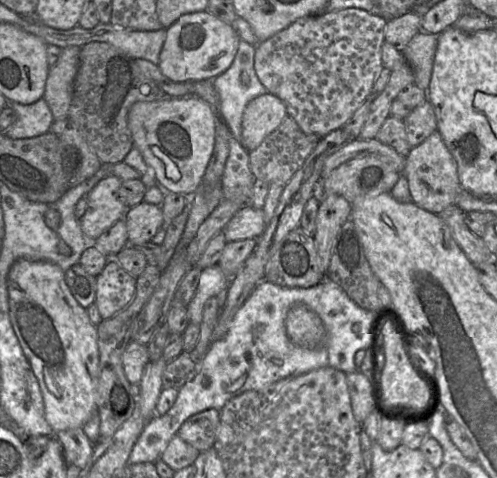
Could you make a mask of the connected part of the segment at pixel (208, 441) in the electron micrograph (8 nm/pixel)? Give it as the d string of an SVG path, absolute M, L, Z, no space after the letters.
M207 409L189 417L178 431L185 442L200 452L213 447L219 432L220 411Z

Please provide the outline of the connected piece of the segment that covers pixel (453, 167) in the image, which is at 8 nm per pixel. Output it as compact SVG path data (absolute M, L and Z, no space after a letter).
M435 130L421 144L411 148L406 156L404 171L401 175L408 181L413 203L422 209L438 215L449 206L456 204L460 191L457 163L438 130Z

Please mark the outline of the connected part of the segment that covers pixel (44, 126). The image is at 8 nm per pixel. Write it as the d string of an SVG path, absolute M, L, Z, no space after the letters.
M44 97L31 104L7 99L7 106L15 110L17 119L2 131L6 136L12 139L32 138L50 131L54 117Z

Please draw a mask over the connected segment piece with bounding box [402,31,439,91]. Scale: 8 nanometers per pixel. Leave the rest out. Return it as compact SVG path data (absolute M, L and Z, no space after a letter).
M420 31L402 52L414 72L414 84L425 91L431 81L438 35Z

